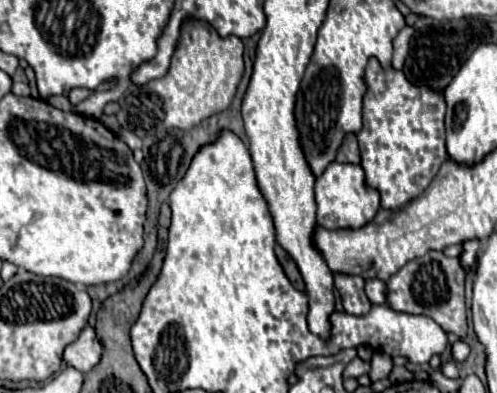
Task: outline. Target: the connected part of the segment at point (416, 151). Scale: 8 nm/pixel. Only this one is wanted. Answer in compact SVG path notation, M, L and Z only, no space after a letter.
M376 58L366 66L362 130L356 132L366 184L380 192L382 208L396 210L420 196L446 160L444 92L414 86L402 70L382 68Z

